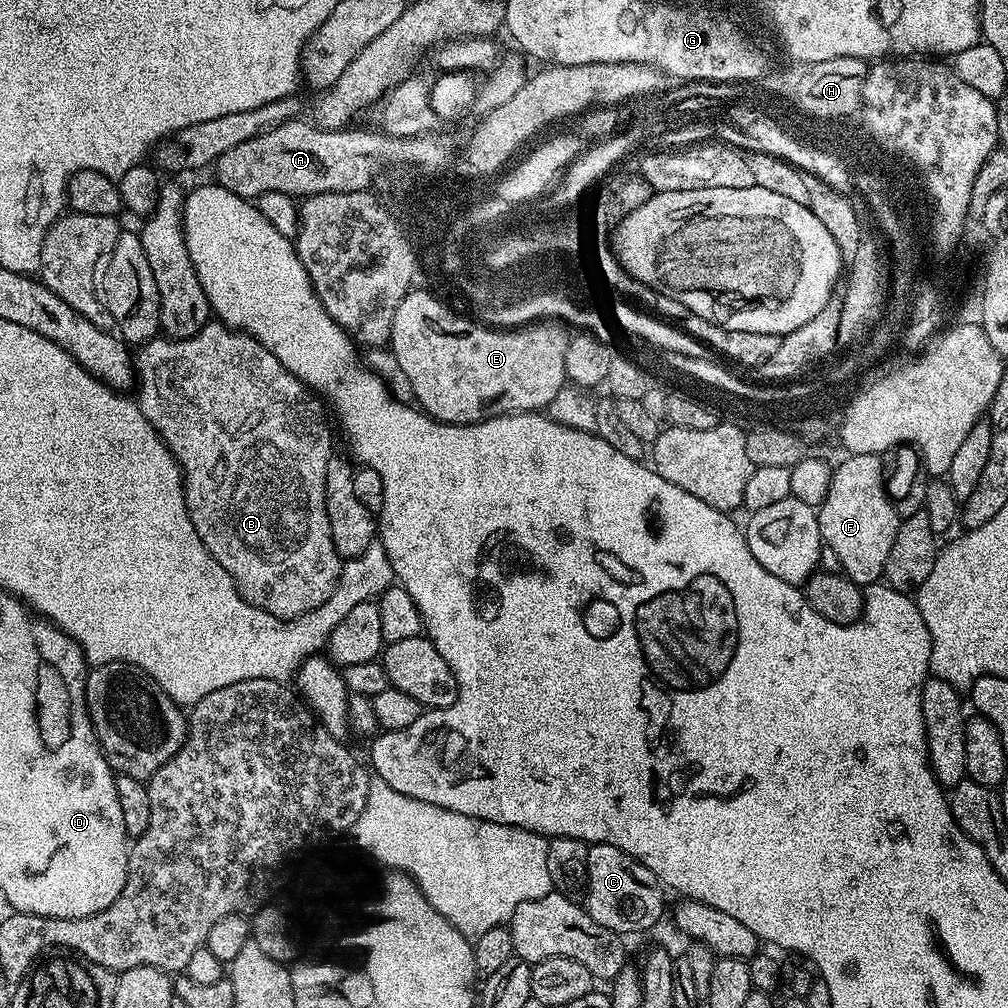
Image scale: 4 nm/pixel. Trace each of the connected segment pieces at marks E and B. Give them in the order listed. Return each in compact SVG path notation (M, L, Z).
M428 290L416 291L409 291L398 310L394 310L390 349L402 374L410 378L415 403L433 420L442 424L476 424L492 416L509 416L511 412L540 412L547 409L558 390L565 388L569 333L559 323L536 322L519 330L497 330L452 311Z
M209 322L198 334L194 334L185 340L169 340L157 338L149 340L135 353L136 379L140 396L138 403L142 414L154 426L164 445L172 451L172 457L180 463L180 473L184 475L184 497L186 498L186 510L190 514L190 522L194 522L194 530L198 538L210 550L210 554L234 578L236 589L247 604L253 604L256 608L266 610L274 614L279 620L293 620L296 616L306 614L330 594L334 594L336 583L340 577L342 557L334 550L334 538L330 534L330 518L326 514L326 466L332 461L334 449L332 449L332 432L328 429L330 416L320 403L321 397L313 392L308 385L303 384L266 346L262 346L254 338L250 338L244 332L237 332L235 328L228 328L219 322Z

